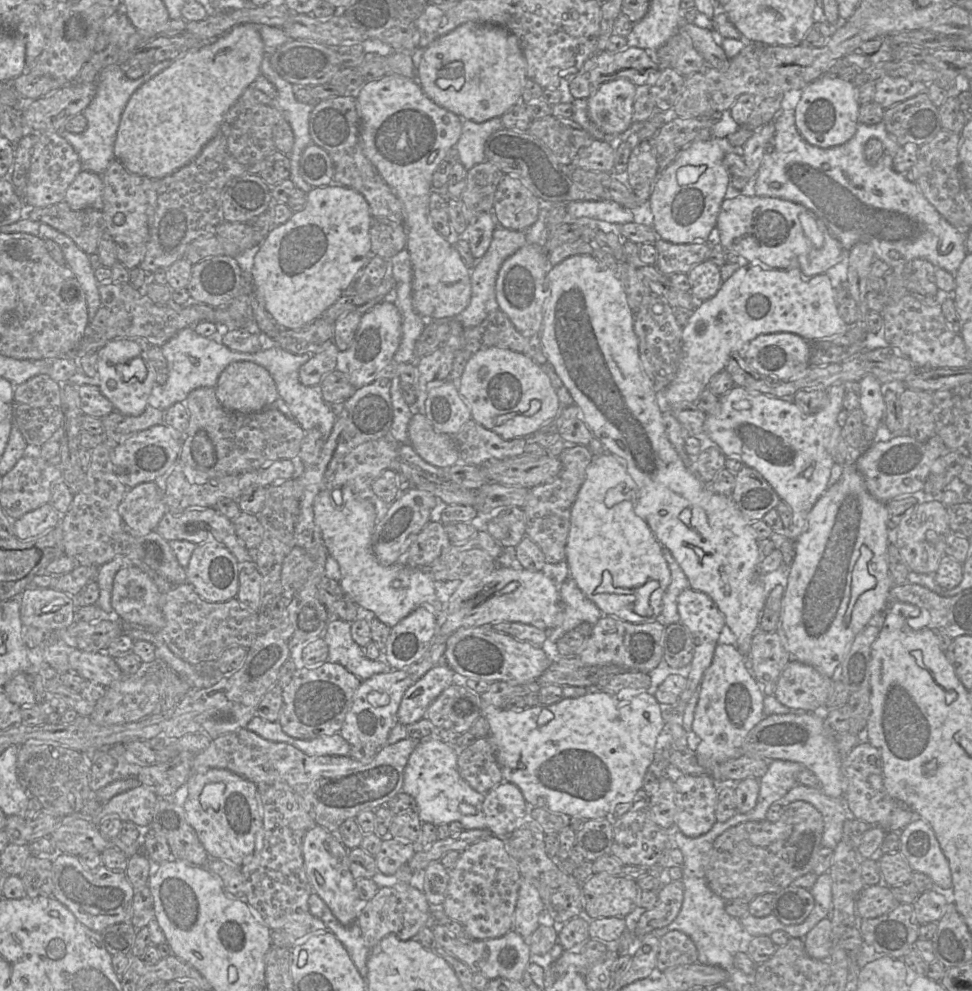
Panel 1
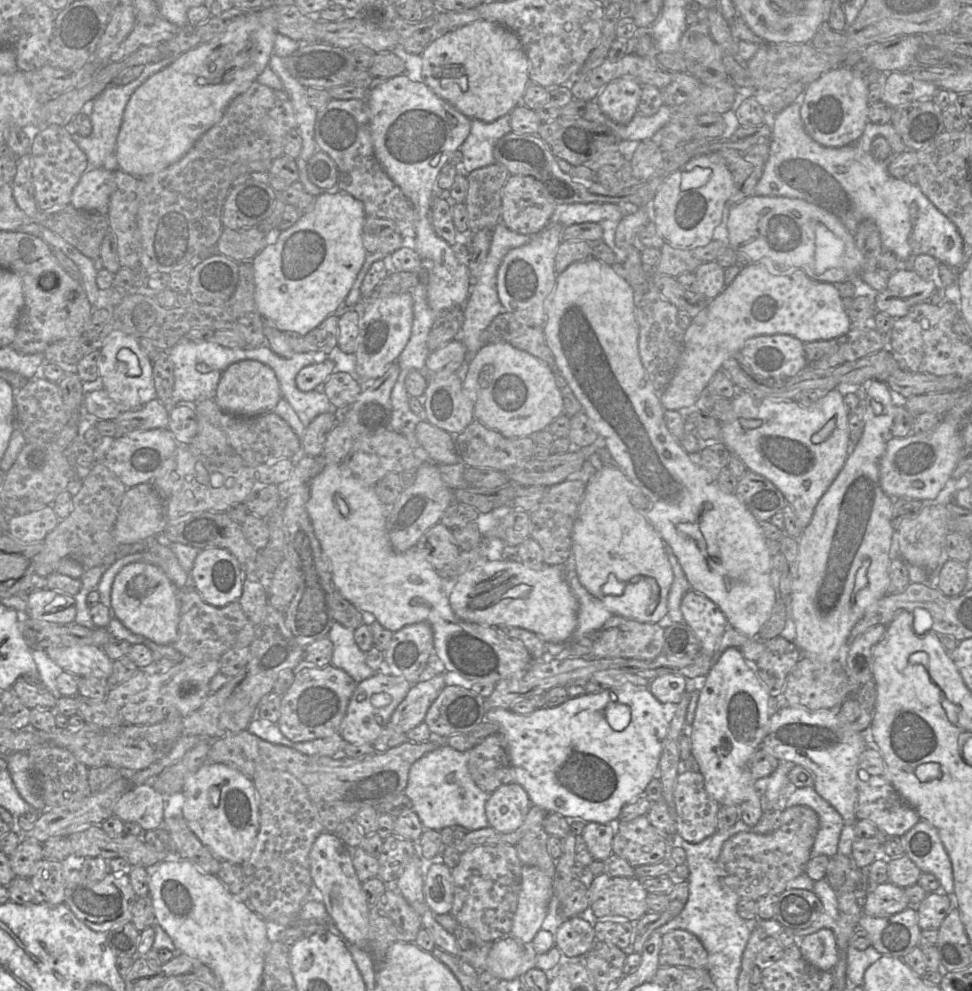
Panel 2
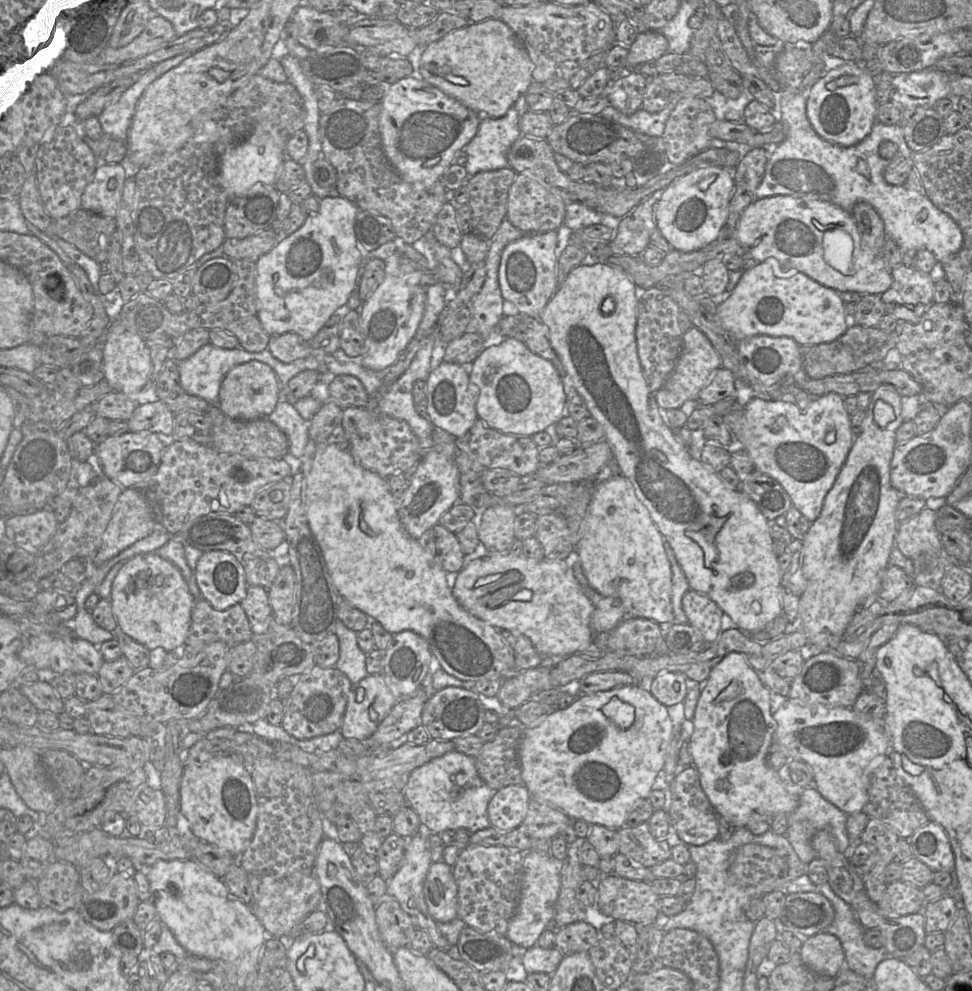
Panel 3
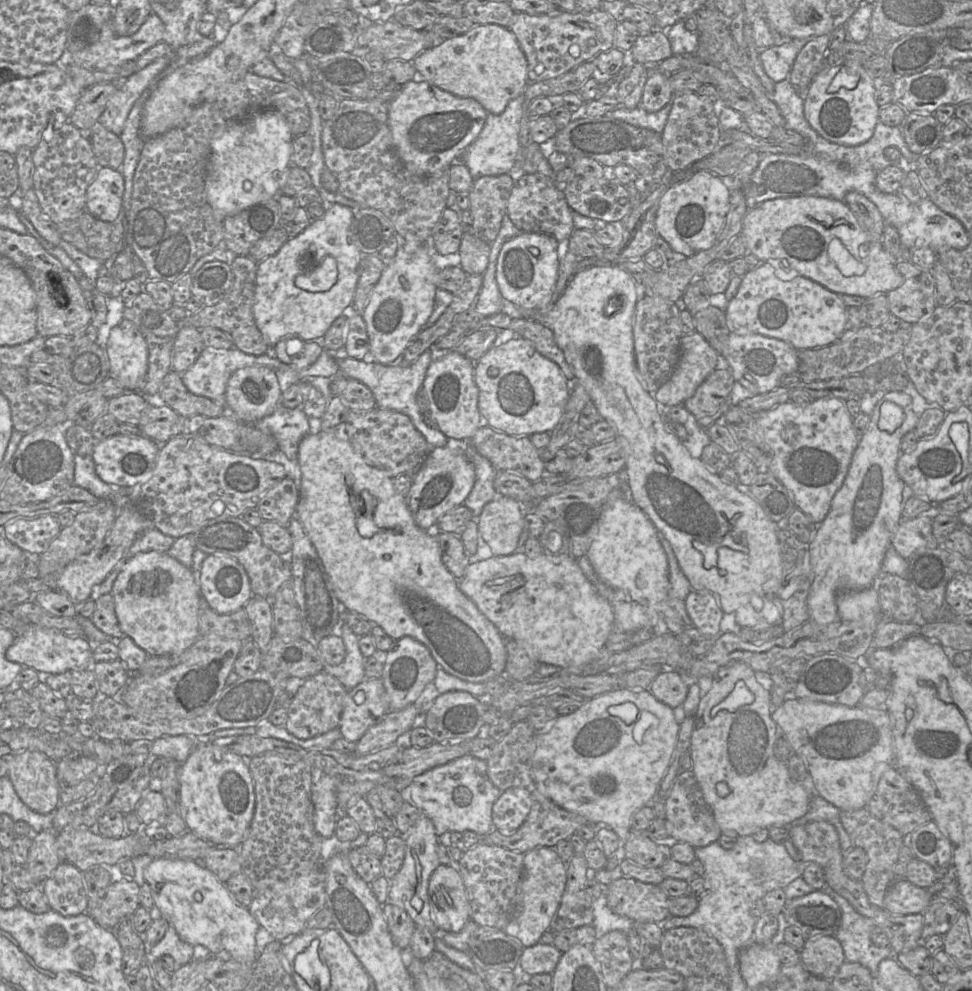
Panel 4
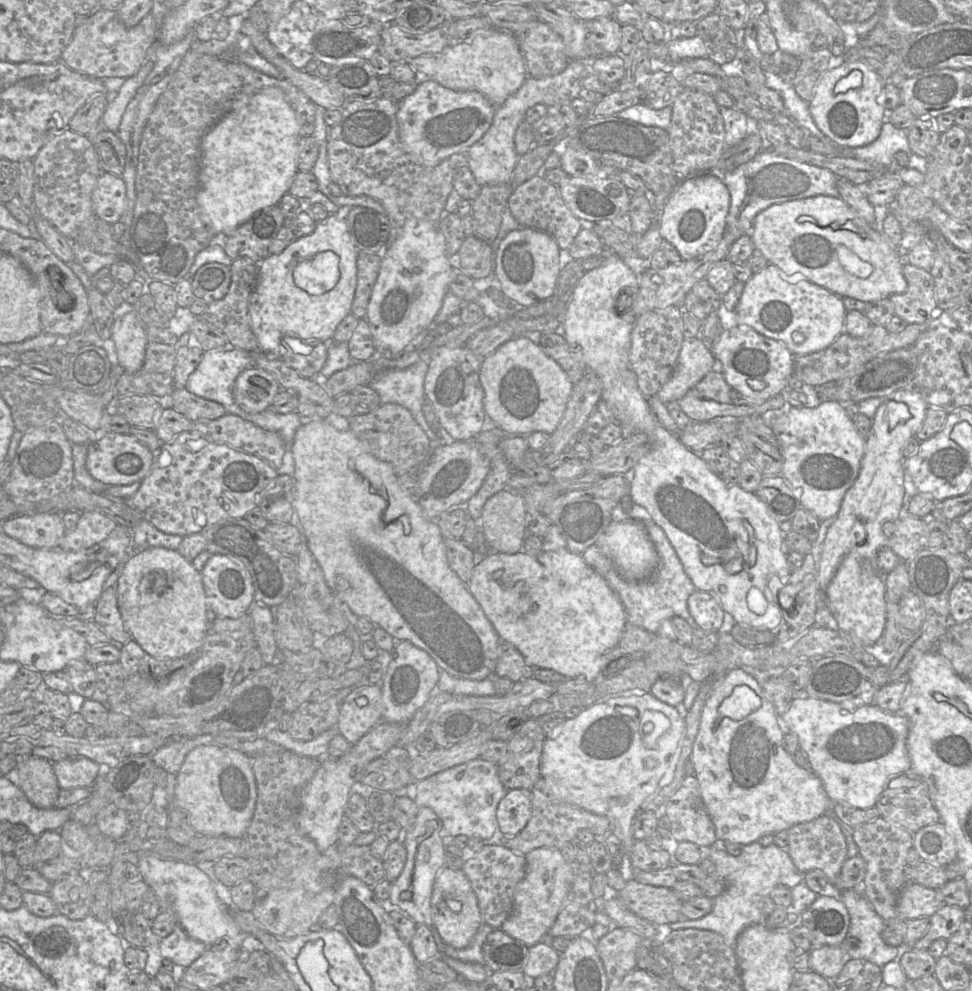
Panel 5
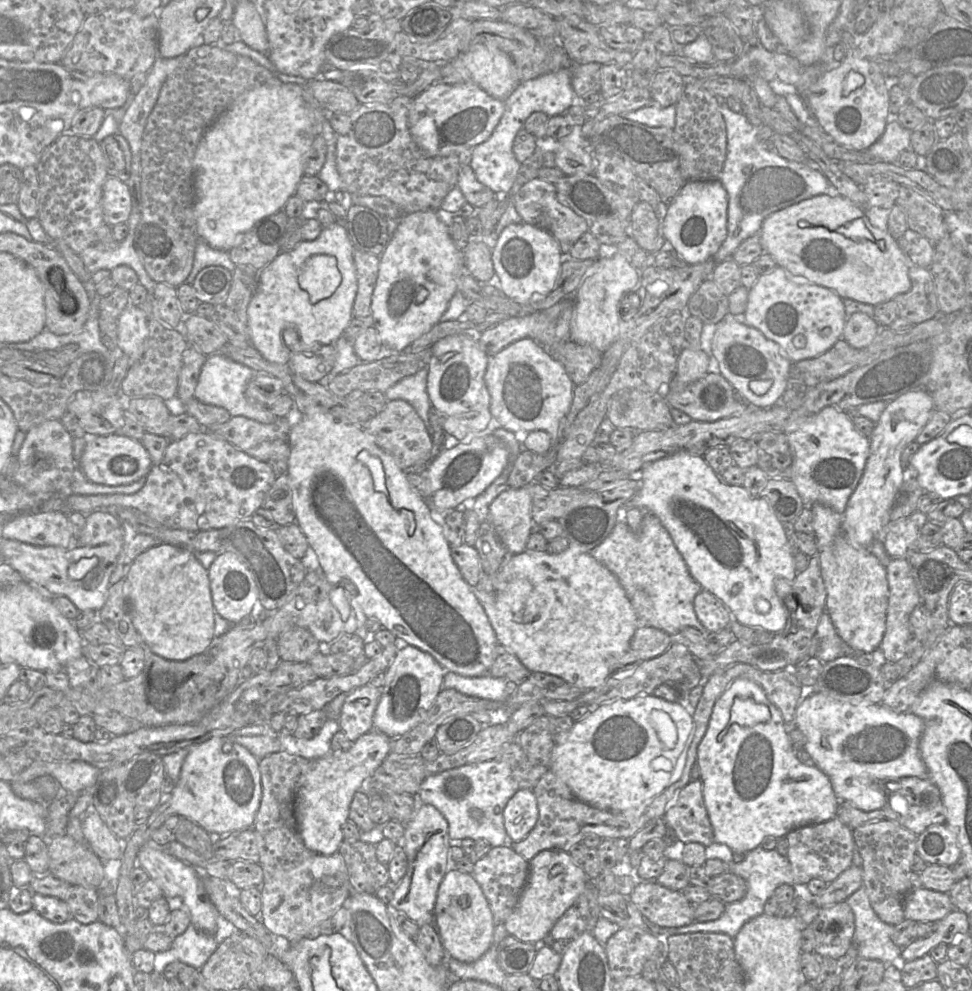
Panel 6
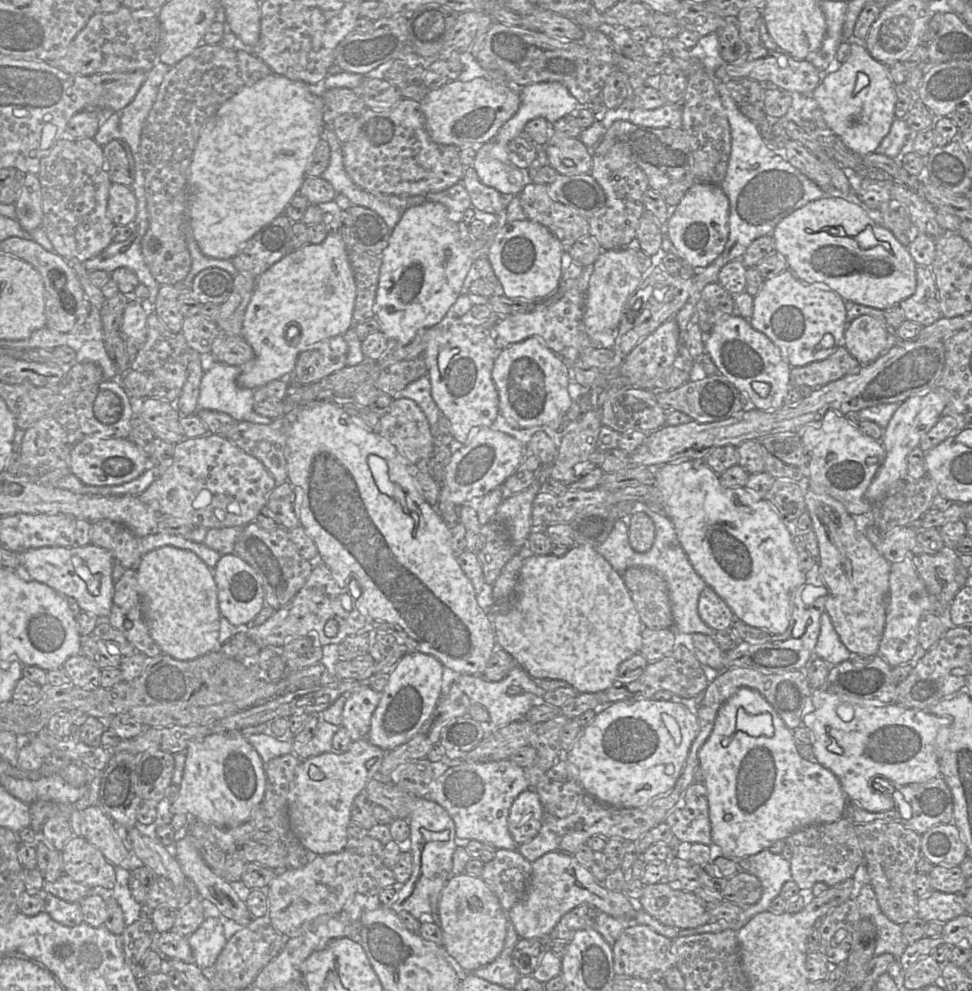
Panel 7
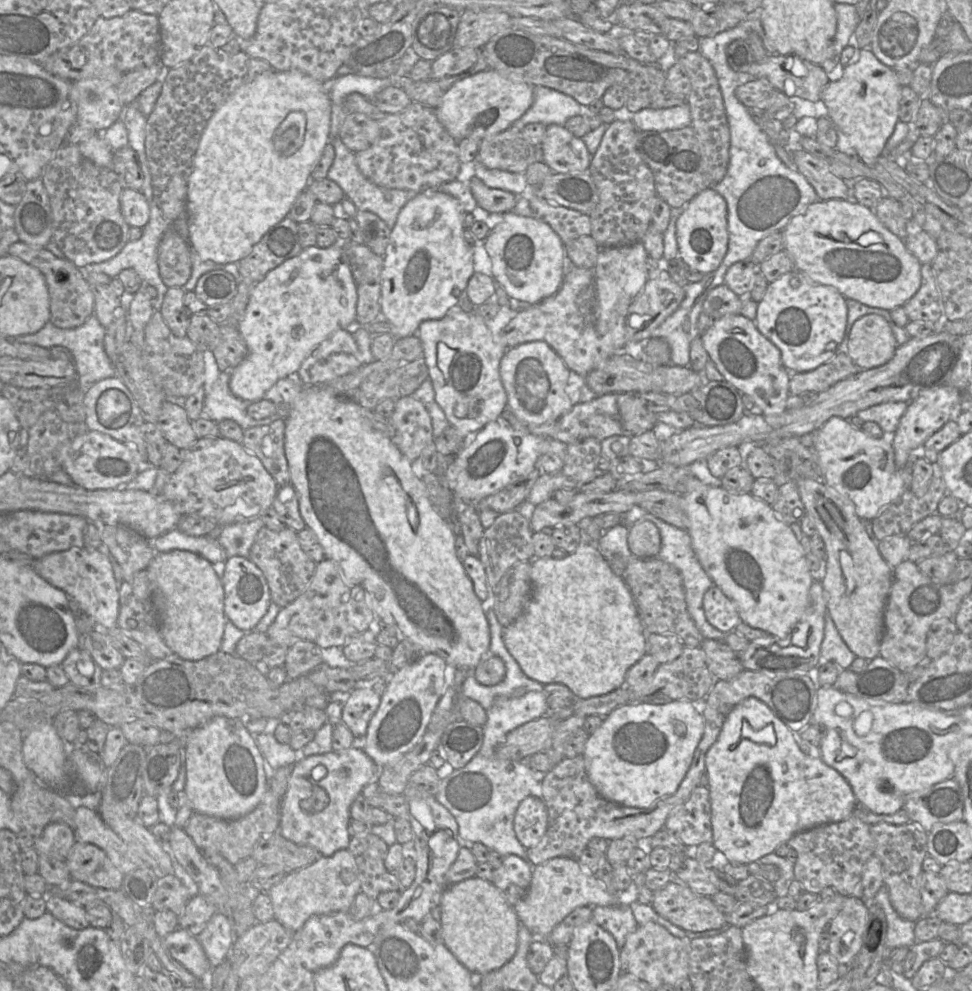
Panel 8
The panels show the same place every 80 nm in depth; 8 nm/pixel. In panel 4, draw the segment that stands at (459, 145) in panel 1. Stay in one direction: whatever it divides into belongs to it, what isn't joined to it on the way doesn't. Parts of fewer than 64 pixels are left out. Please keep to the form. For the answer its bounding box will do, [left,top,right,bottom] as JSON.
[466,94,524,180]

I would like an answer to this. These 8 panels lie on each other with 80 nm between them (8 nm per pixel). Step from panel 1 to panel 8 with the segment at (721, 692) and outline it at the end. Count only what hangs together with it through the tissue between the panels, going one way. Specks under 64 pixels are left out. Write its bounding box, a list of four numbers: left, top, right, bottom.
[705,697,859,864]

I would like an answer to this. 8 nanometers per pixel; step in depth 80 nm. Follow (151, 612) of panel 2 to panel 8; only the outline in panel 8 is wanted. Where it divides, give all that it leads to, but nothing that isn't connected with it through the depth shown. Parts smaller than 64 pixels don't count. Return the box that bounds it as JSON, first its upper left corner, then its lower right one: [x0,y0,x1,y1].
[146,550,227,661]

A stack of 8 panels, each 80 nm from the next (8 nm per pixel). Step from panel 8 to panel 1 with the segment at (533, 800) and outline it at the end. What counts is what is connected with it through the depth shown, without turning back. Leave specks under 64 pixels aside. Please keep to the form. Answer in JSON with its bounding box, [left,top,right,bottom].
[483,781,530,838]

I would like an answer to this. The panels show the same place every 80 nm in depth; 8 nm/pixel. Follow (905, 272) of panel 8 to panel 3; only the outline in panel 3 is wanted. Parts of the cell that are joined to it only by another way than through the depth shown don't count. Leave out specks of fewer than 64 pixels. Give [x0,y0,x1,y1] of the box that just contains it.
[734,195,893,295]

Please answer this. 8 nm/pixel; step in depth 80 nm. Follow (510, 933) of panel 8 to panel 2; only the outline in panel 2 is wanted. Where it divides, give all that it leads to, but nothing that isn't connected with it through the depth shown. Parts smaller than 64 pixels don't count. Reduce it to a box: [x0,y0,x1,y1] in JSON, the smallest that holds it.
[423,860,454,914]

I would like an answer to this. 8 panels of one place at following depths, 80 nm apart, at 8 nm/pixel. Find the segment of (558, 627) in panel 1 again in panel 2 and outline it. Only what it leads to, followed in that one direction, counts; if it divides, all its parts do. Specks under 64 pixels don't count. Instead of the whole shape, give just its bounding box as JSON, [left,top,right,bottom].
[566,570,613,639]

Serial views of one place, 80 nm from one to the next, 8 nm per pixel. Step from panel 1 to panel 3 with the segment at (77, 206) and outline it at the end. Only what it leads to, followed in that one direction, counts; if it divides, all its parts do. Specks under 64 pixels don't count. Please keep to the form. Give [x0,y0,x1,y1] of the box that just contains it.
[81,163,126,219]

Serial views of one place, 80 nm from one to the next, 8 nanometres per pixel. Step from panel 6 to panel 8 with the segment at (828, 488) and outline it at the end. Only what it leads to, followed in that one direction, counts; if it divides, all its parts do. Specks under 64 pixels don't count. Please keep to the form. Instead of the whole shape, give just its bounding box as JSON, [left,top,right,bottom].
[813,416,912,520]

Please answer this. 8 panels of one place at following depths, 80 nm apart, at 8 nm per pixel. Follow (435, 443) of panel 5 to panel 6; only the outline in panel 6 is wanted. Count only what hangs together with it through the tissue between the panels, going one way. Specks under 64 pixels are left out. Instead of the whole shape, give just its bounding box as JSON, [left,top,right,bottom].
[384,368,433,438]

